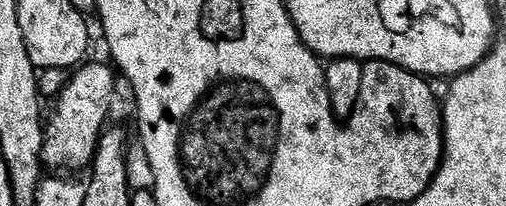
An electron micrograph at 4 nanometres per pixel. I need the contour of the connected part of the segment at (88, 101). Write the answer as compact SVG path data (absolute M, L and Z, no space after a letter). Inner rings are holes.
M82 64L70 76L69 84L56 98L57 110L53 118L50 121L48 118L45 125L45 150L41 153L41 159L53 171L81 169L84 165L86 168L92 162L93 154L97 152L97 143L106 128L105 116L109 113L109 100L113 97L114 70L108 64L89 64Z

